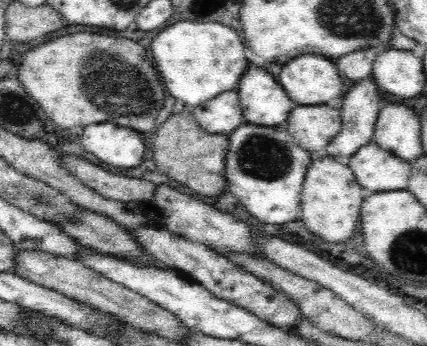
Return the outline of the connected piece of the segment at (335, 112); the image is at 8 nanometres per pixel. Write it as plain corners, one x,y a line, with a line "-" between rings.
295,105
287,118
288,133
308,152
325,150
340,126
340,110
328,105

